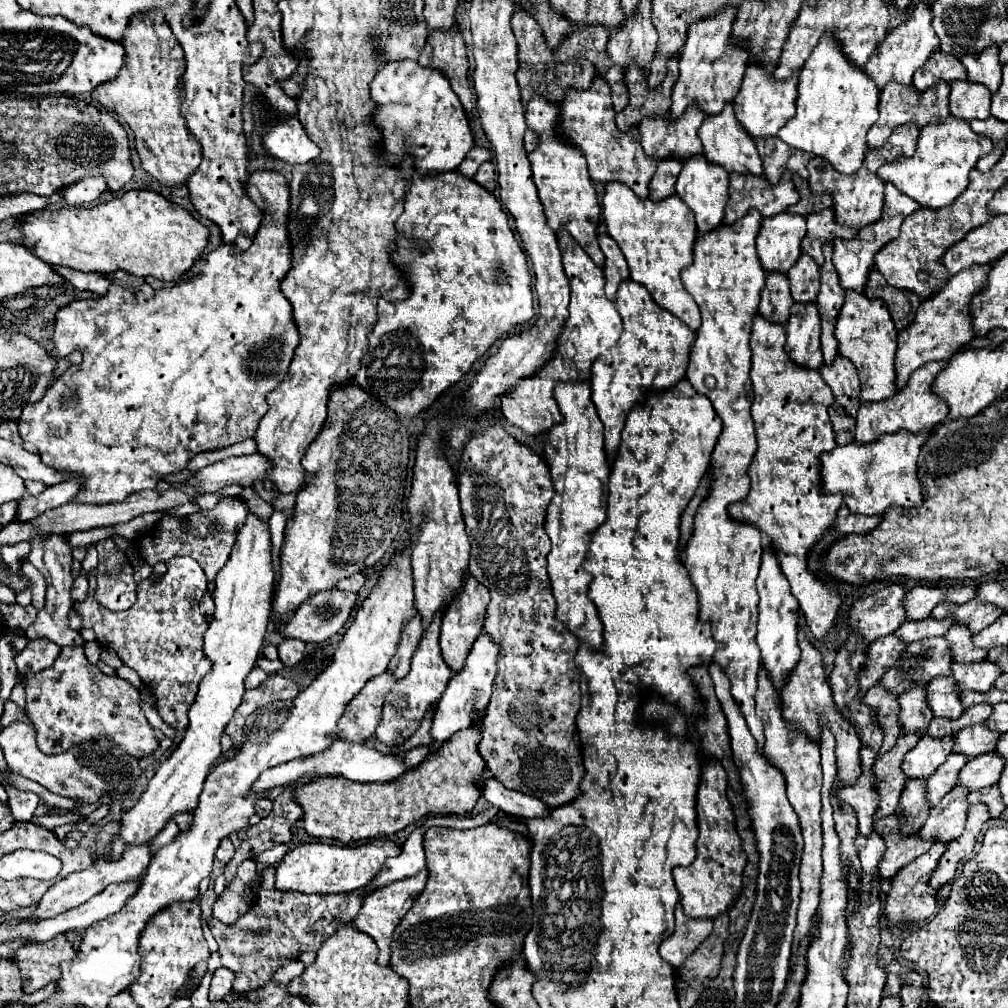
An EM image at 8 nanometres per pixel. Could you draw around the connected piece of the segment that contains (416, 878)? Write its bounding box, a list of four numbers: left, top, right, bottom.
[352,867,428,965]

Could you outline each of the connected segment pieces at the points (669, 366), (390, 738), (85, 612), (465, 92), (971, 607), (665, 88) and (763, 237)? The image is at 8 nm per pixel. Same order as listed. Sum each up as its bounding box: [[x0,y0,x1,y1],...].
[[590,279,696,457],[376,611,452,743],[74,557,212,731],[418,25,472,113],[930,599,1002,633],[616,55,678,131],[756,213,806,273]]

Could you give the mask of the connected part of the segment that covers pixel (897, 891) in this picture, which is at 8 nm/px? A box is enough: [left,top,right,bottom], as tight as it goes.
[884,843,946,929]

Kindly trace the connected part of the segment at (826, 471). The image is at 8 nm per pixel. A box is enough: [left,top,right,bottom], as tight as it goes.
[820,433,928,515]

